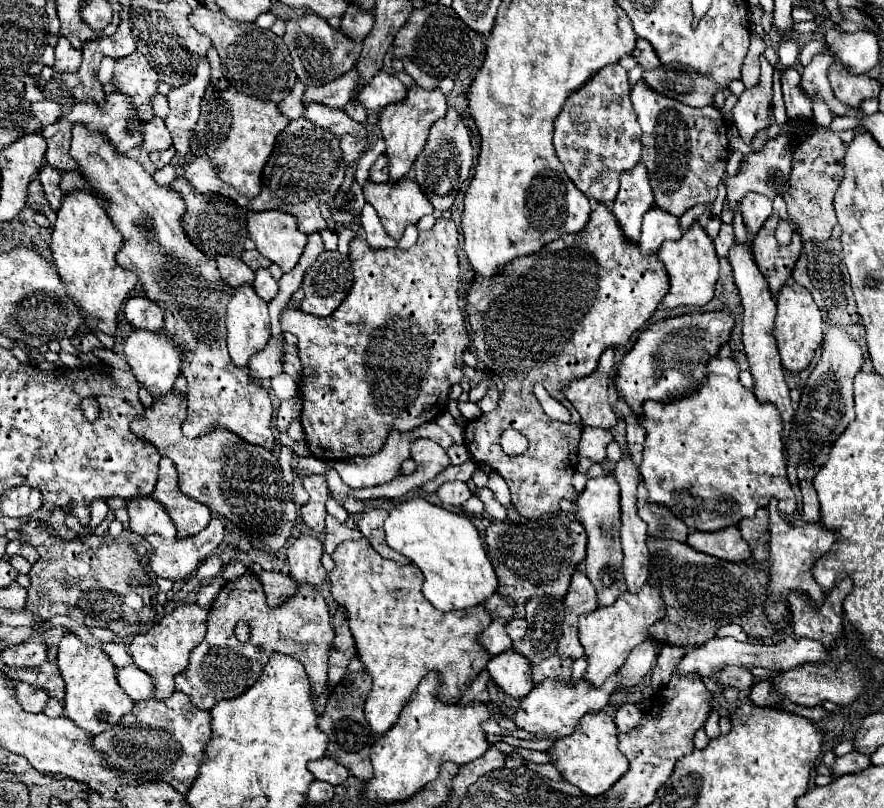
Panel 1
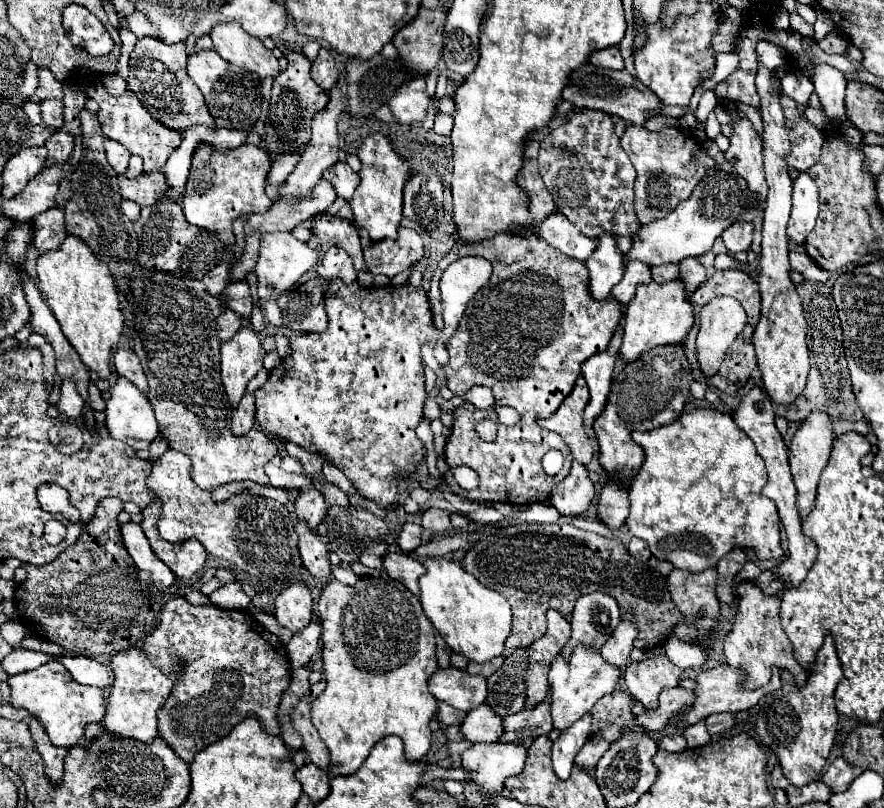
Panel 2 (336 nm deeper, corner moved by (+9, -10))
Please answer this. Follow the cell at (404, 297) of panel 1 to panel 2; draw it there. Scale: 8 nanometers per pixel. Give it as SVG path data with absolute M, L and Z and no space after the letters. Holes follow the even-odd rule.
M330 282L326 294L326 312L328 312L328 328L326 332L294 334L290 338L290 356L282 360L280 366L276 366L270 372L270 378L266 380L266 384L262 388L258 388L254 392L256 398L256 420L262 426L262 430L266 430L272 436L278 438L286 438L296 442L298 446L306 448L308 452L316 452L320 456L324 456L330 464L334 464L338 470L344 472L344 476L360 490L364 492L364 496L372 502L376 502L382 508L388 508L390 504L394 504L396 492L398 492L398 474L410 474L418 468L418 464L424 458L424 444L418 440L416 436L416 426L422 420L422 408L424 408L424 400L426 400L426 390L424 390L424 370L422 370L422 358L420 358L420 346L426 342L436 342L440 340L440 330L434 330L432 326L432 312L430 312L430 304L428 304L428 296L424 292L424 288L412 288L410 284L404 286L386 286L386 288L362 288L356 282L354 284L344 284L344 282Z

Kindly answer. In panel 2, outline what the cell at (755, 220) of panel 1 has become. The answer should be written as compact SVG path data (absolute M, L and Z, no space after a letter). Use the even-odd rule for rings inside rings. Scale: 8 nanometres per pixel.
M734 222L730 228L722 232L722 240L732 254L744 252L744 250L750 250L752 230L754 230L752 222Z

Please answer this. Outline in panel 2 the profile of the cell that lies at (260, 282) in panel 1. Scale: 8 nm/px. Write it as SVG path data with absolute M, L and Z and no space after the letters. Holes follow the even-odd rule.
M226 308L226 310L216 318L216 326L218 326L218 340L220 340L220 342L226 342L226 340L230 340L230 338L240 330L242 318L240 318L234 310Z

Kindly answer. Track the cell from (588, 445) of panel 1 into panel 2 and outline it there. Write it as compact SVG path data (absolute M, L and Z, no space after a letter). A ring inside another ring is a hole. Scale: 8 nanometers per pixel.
M572 462L570 474L558 482L550 492L552 506L562 516L580 516L588 510L594 498L594 484L588 478L588 472L578 462Z

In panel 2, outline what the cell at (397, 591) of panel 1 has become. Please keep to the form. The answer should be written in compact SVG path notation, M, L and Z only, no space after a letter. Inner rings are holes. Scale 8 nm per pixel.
M334 578L328 580L318 600L318 616L322 624L322 664L326 690L312 702L312 724L330 750L332 776L348 776L360 768L372 746L394 734L404 742L408 762L420 762L430 748L428 722L438 710L438 702L428 690L428 678L436 672L434 626L422 612L418 598L400 582L382 578L360 578L356 586L344 586Z

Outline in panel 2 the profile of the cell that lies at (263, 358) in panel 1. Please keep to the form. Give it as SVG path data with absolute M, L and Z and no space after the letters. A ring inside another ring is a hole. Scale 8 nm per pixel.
M246 394L240 400L240 406L232 410L232 434L234 436L244 436L250 432L254 426L254 398L252 394Z

